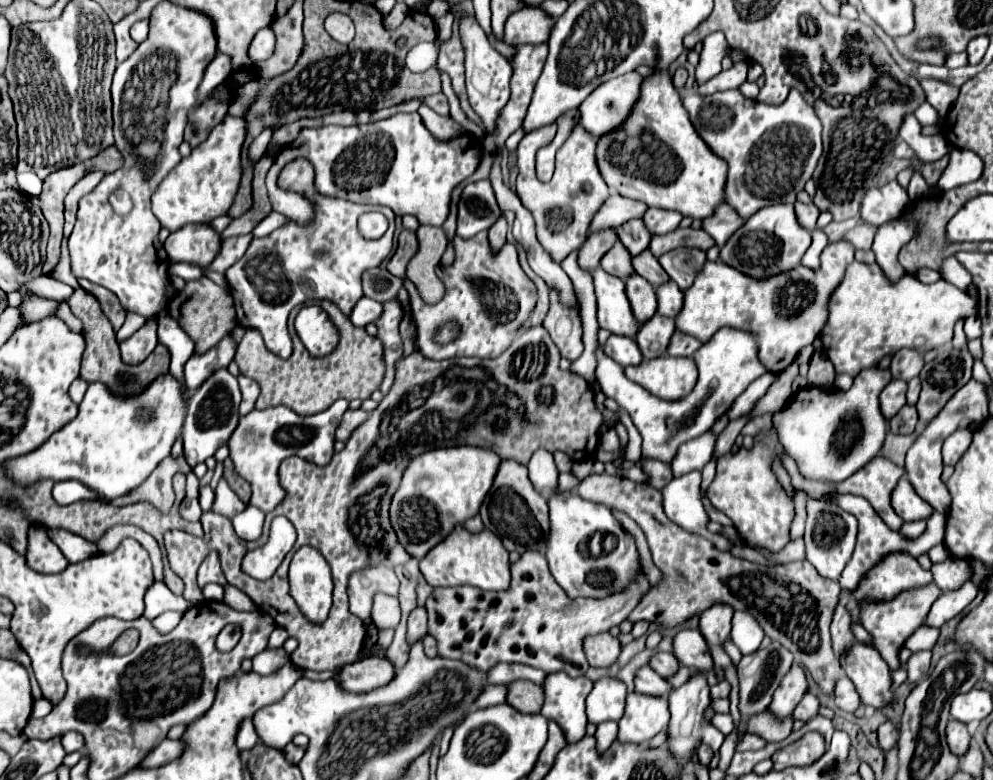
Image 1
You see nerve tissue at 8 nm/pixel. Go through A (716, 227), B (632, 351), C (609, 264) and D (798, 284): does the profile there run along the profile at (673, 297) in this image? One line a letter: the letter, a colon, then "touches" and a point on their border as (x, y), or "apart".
A: apart
B: apart
C: apart
D: touches (683, 305)

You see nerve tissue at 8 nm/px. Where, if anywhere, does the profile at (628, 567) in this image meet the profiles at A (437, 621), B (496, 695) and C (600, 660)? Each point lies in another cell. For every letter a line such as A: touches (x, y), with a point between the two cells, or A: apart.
A: touches (579, 596)
B: apart
C: apart

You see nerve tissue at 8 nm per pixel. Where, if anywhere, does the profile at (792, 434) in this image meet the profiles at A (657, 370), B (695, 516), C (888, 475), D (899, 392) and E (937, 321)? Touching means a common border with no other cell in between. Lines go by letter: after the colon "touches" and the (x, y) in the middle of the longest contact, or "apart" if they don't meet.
A: apart
B: apart
C: touches (855, 472)
D: touches (879, 404)
E: touches (865, 369)

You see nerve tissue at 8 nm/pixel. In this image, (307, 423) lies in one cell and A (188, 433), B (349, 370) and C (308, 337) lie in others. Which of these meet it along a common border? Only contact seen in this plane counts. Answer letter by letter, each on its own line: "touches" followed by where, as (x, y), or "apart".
A: touches (234, 429)
B: touches (298, 413)
C: apart

